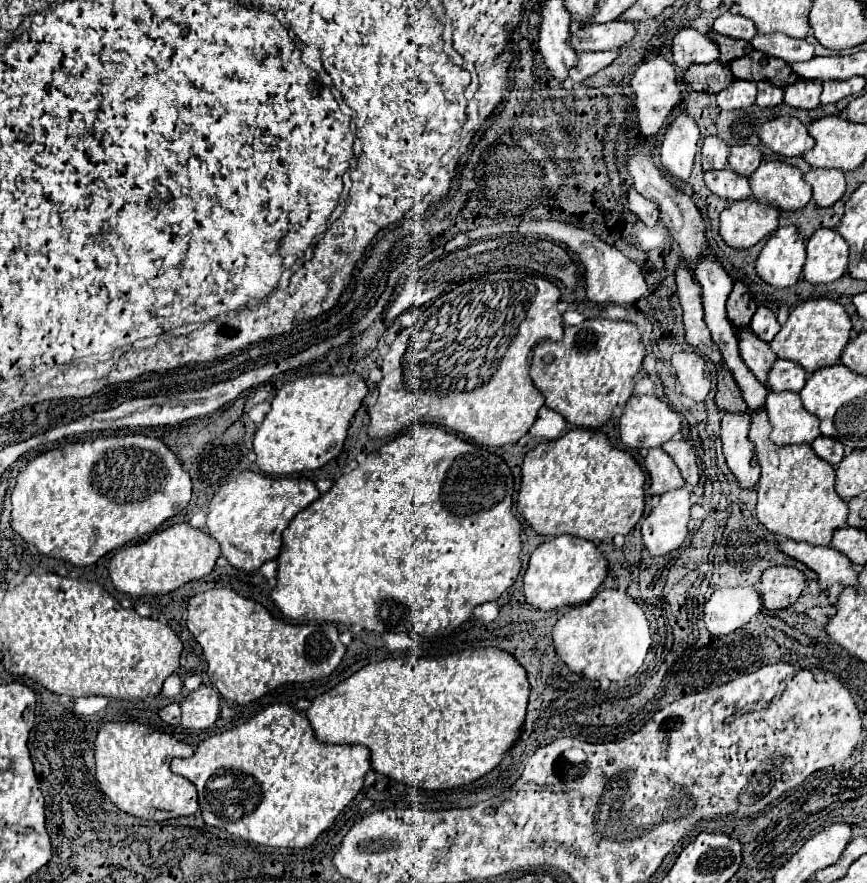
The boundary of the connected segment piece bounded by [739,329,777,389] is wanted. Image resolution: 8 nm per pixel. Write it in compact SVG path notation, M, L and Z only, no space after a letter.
M741 329L741 333L739 333L739 351L741 351L741 357L743 357L745 365L753 371L757 381L763 383L769 389L767 375L769 375L769 369L773 367L773 361L777 359L777 355L769 347L769 343L755 337L751 333L751 329Z

